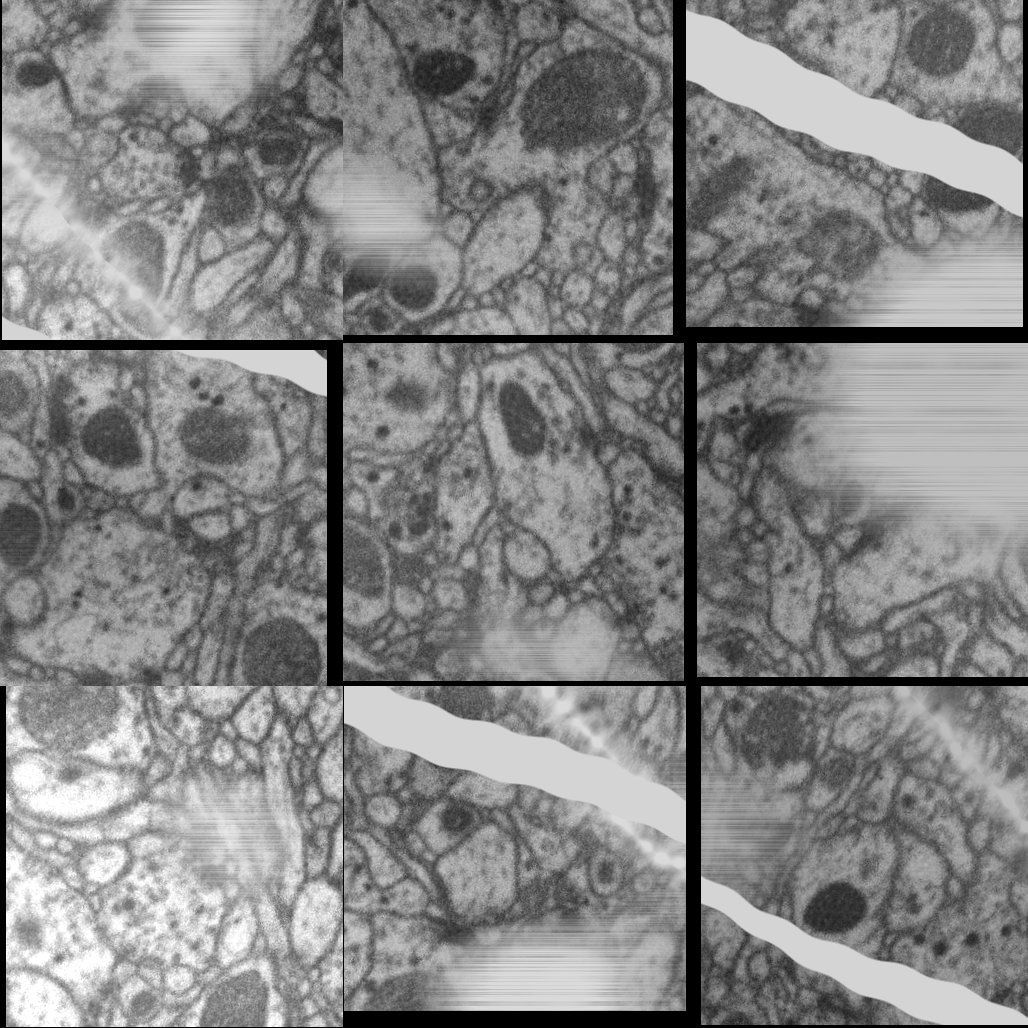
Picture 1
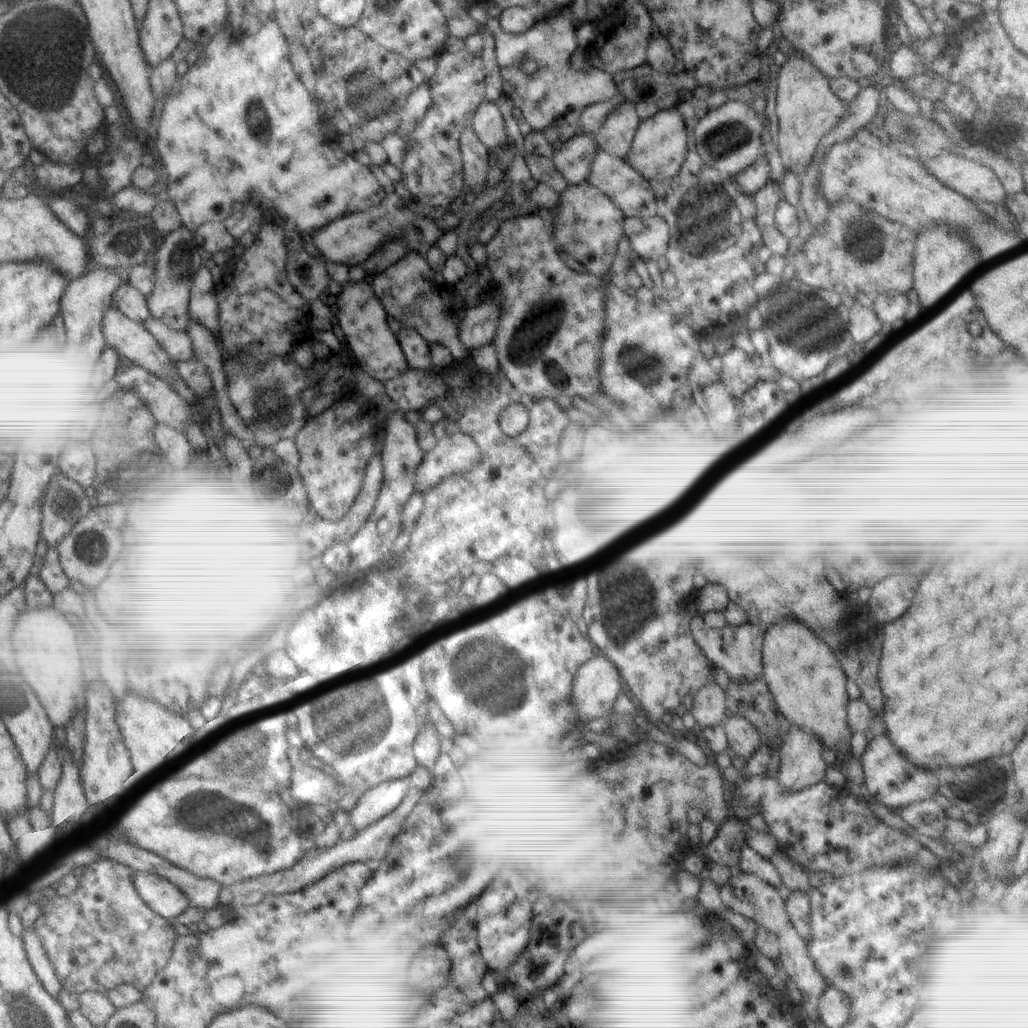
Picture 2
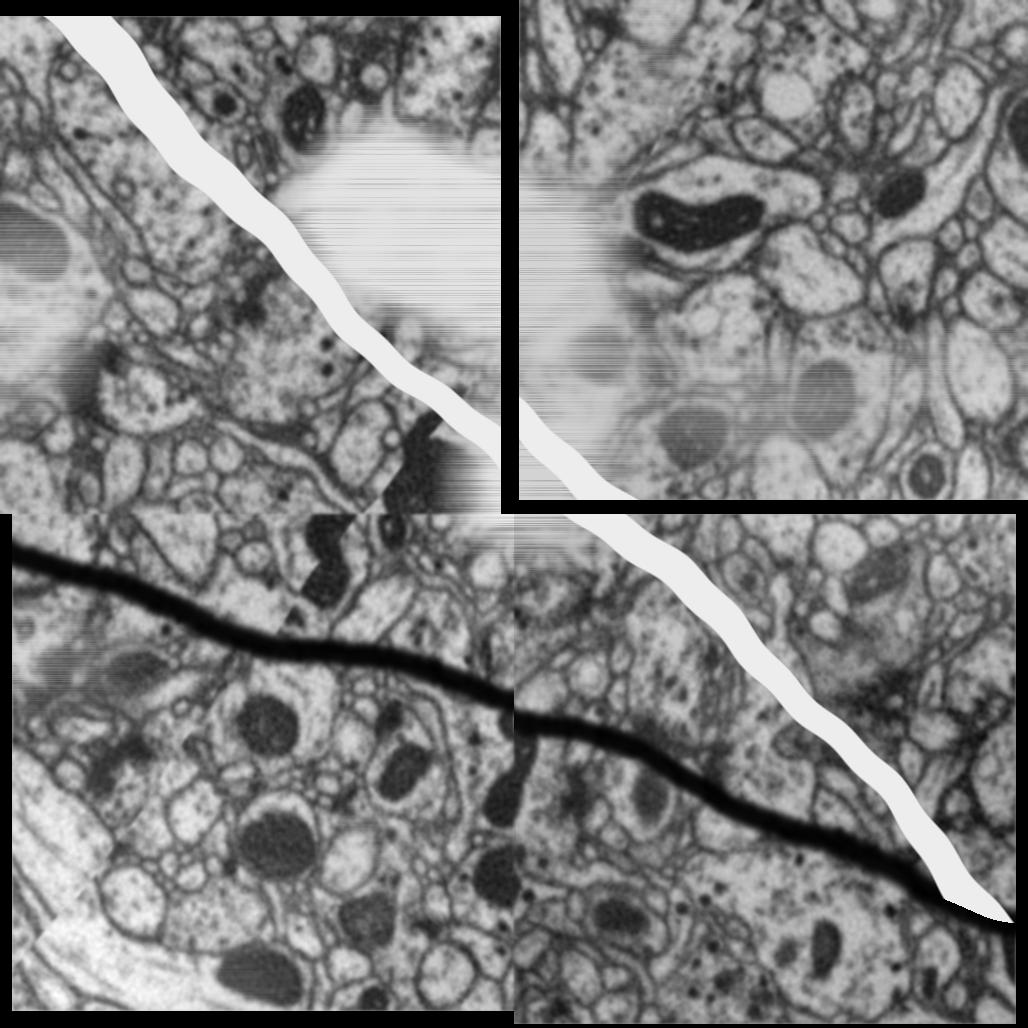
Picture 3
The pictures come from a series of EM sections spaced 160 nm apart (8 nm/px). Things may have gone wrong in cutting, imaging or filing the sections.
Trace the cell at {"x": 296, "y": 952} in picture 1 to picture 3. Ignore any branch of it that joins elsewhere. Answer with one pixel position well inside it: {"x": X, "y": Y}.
{"x": 958, "y": 100}

